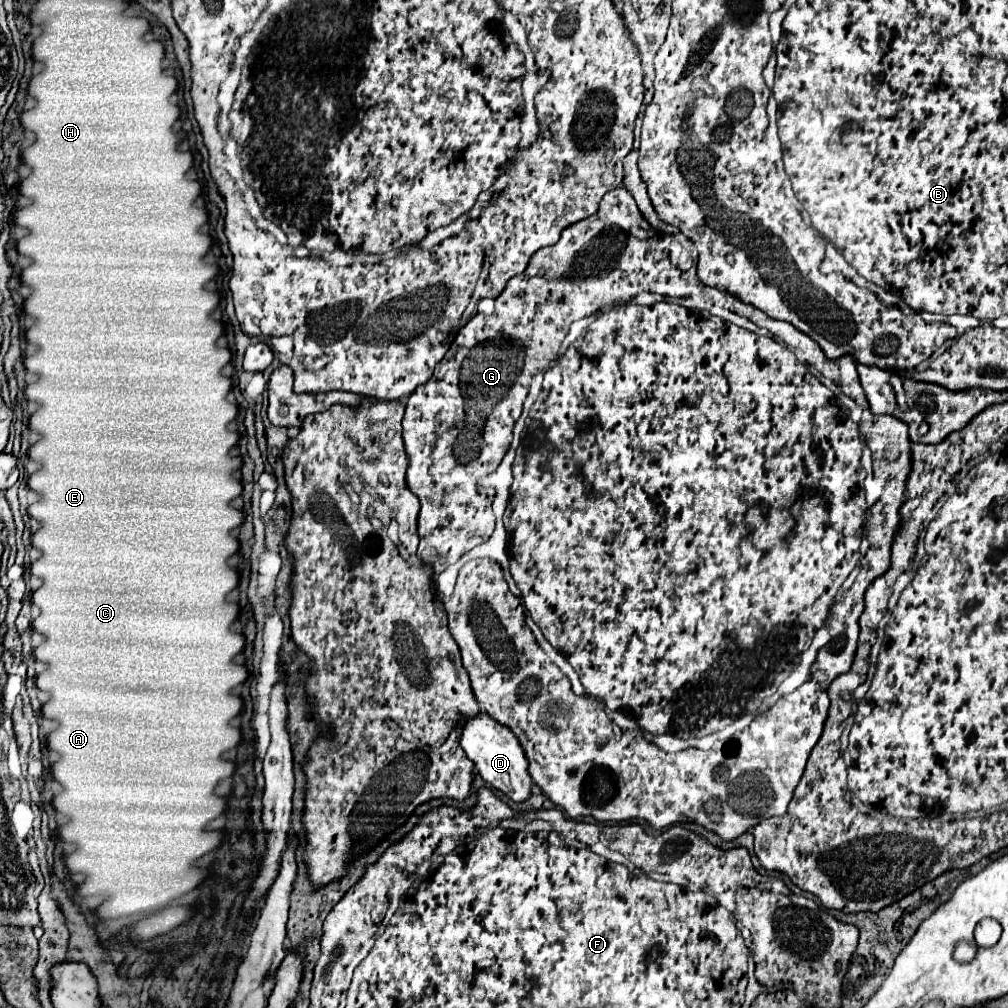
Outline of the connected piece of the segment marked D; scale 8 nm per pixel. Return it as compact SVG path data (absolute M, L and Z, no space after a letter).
M477 713L475 717L469 717L461 727L461 739L459 739L465 755L475 763L479 775L493 787L505 793L513 801L525 801L531 795L531 777L527 771L527 757L521 749L521 743L509 731L505 725L499 725L493 717L487 713Z

